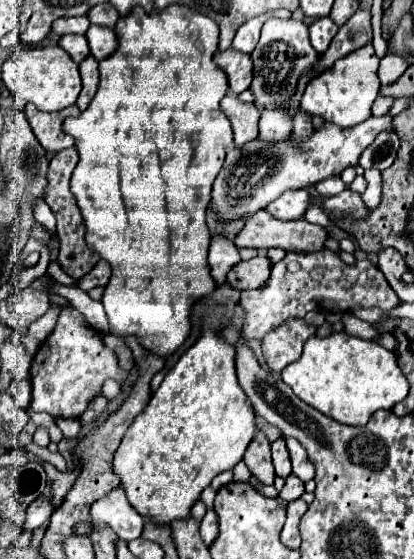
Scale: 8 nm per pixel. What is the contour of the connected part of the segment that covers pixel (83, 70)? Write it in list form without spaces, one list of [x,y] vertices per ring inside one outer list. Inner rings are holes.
[[[90,55],[80,63],[80,75],[82,75],[82,93],[76,101],[78,109],[84,111],[88,107],[88,103],[92,101],[92,97],[96,95],[98,89],[98,61]]]

